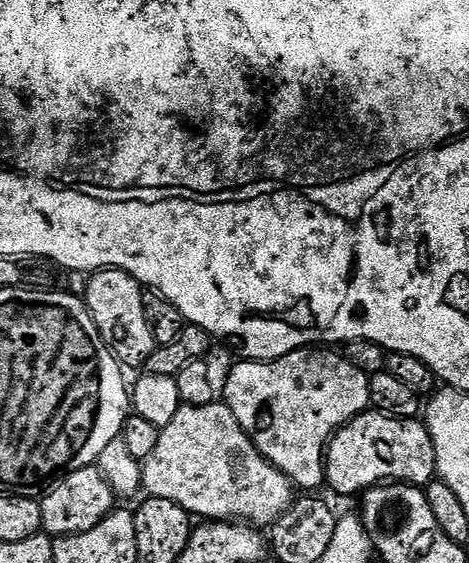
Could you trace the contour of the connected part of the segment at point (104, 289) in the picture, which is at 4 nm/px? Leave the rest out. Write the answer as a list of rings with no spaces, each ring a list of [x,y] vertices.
[[[107,267],[105,271],[95,271],[86,283],[84,302],[94,318],[94,324],[102,340],[127,368],[141,368],[152,357],[155,341],[148,317],[144,313],[144,288],[138,280],[121,271],[118,267]]]

